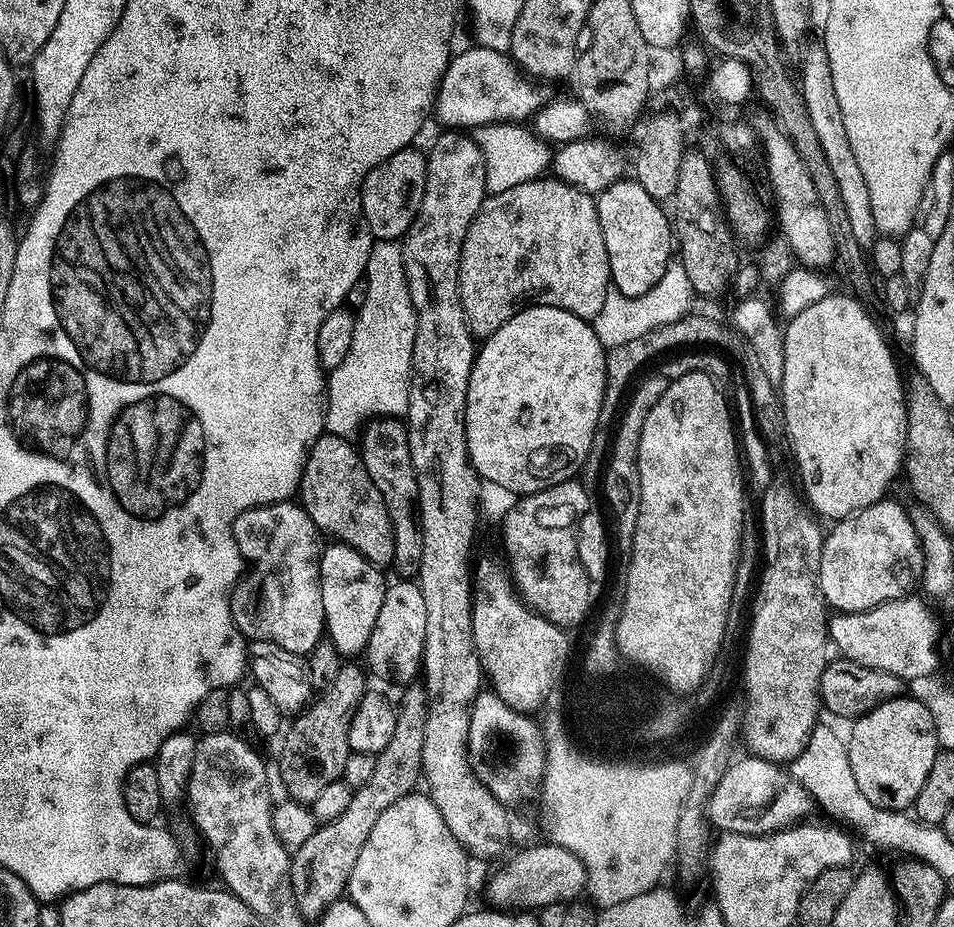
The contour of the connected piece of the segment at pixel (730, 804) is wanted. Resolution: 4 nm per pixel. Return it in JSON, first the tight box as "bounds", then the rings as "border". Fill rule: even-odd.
{"bounds":[706,755,814,836],"border":[[[749,755],[747,759],[738,762],[736,760],[724,769],[712,797],[706,803],[706,815],[713,829],[723,830],[725,833],[740,832],[743,836],[767,836],[799,825],[807,817],[804,815],[814,808],[812,795],[796,781],[796,777],[787,767],[771,760],[762,760],[758,756]]]}

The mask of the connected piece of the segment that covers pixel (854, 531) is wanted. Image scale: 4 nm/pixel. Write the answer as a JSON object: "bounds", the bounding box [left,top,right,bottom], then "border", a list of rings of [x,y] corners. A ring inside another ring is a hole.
{"bounds":[820,498,924,612],"border":[[[885,498],[876,504],[871,504],[868,508],[863,508],[860,512],[855,512],[853,516],[849,516],[843,520],[837,520],[831,525],[832,533],[829,531],[824,537],[824,549],[820,555],[820,589],[824,595],[824,603],[829,609],[841,612],[867,612],[870,608],[877,608],[879,604],[888,604],[892,600],[905,599],[918,585],[921,583],[924,575],[924,550],[922,547],[922,536],[912,525],[912,520],[908,517],[908,512],[900,504],[895,504],[892,498]]]}

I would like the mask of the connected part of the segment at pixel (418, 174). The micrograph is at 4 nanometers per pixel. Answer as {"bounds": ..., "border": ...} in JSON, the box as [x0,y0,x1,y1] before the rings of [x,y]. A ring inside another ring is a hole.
{"bounds":[360,146,428,241],"border":[[[409,146],[398,150],[398,154],[390,154],[390,158],[386,158],[386,162],[374,166],[366,174],[364,185],[360,188],[360,201],[364,211],[364,221],[376,240],[399,241],[407,234],[409,226],[414,222],[414,218],[422,206],[422,194],[426,190],[427,169],[428,162],[425,153],[423,151],[420,153],[416,146]]]}

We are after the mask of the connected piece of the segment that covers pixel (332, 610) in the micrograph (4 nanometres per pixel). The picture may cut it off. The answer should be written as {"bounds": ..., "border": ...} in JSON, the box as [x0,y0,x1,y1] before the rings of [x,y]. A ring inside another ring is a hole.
{"bounds":[320,542,388,658],"border":[[[332,542],[321,551],[320,554],[320,589],[322,590],[322,610],[324,611],[324,626],[326,629],[327,639],[332,639],[332,644],[337,648],[338,651],[344,655],[344,658],[356,658],[356,655],[363,653],[365,649],[367,649],[368,643],[370,642],[370,634],[374,630],[374,622],[378,619],[378,614],[382,611],[382,598],[386,598],[386,590],[388,589],[388,584],[386,583],[386,579],[384,580],[384,576],[379,567],[377,565],[369,562],[365,556],[362,554],[358,554],[358,550],[354,550],[350,546],[346,546],[345,544],[339,542]]]}

